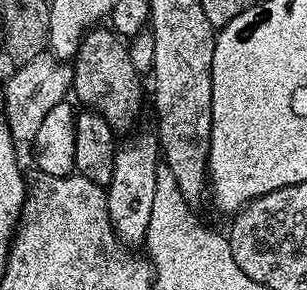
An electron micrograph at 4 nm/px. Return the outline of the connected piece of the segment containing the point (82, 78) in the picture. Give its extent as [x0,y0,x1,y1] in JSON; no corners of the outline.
[71,27,142,130]

